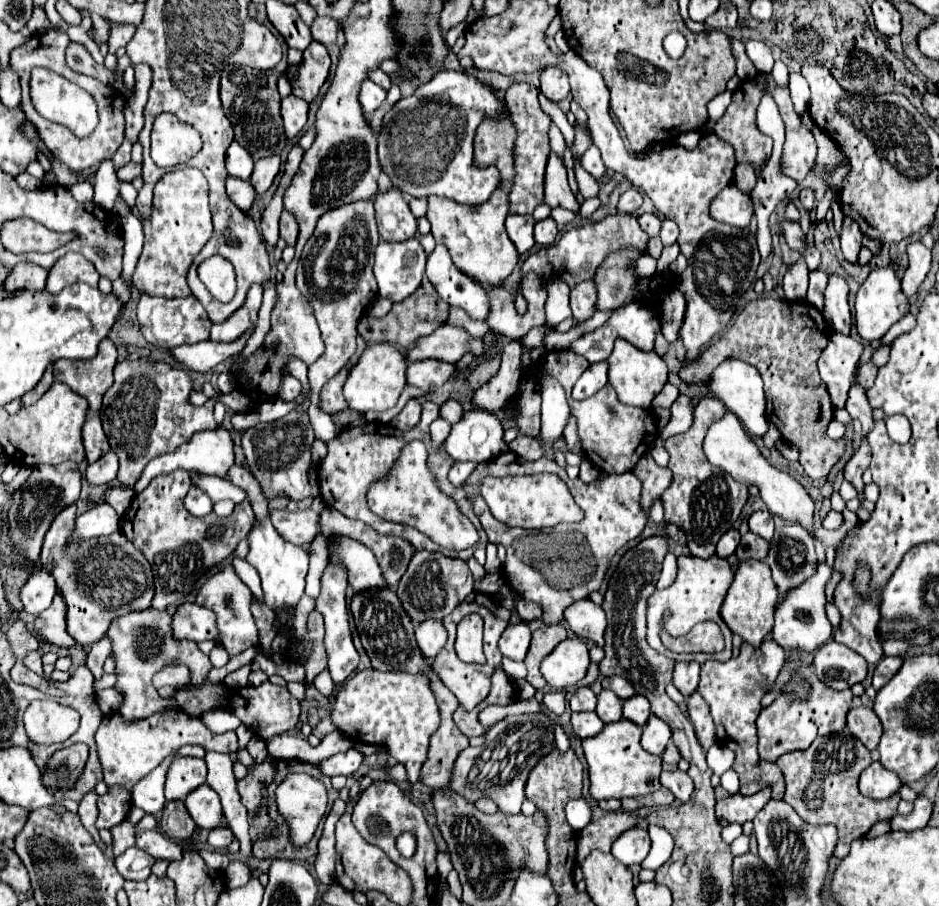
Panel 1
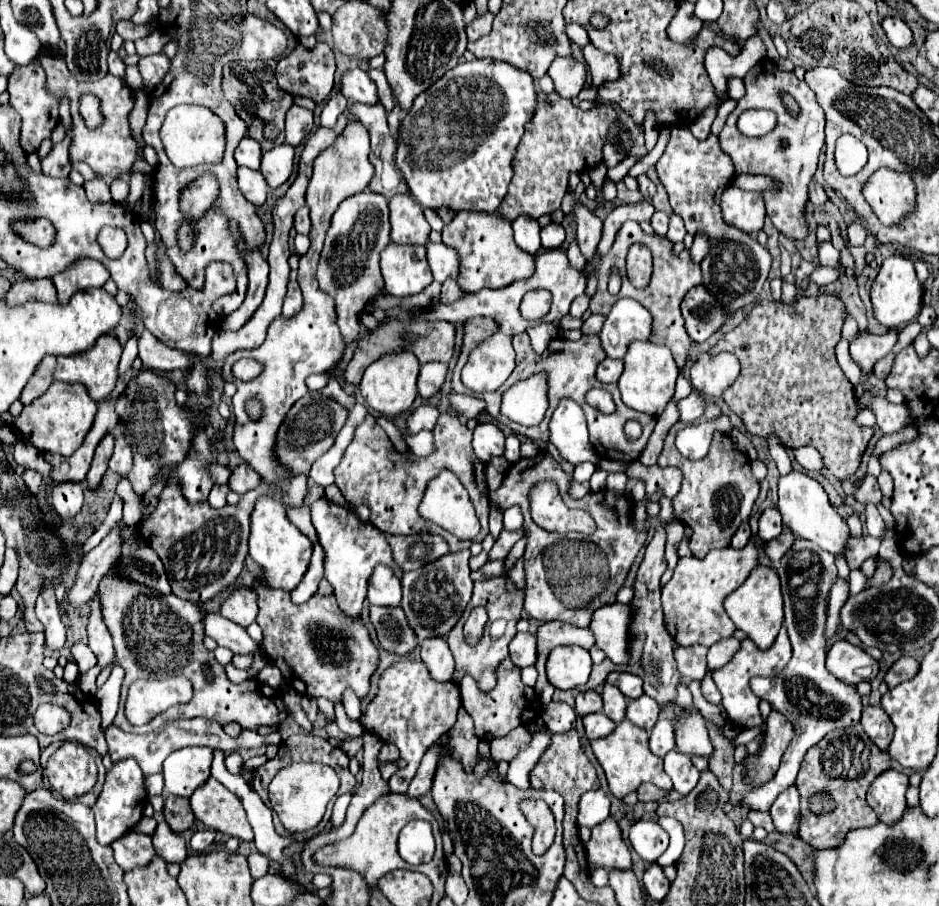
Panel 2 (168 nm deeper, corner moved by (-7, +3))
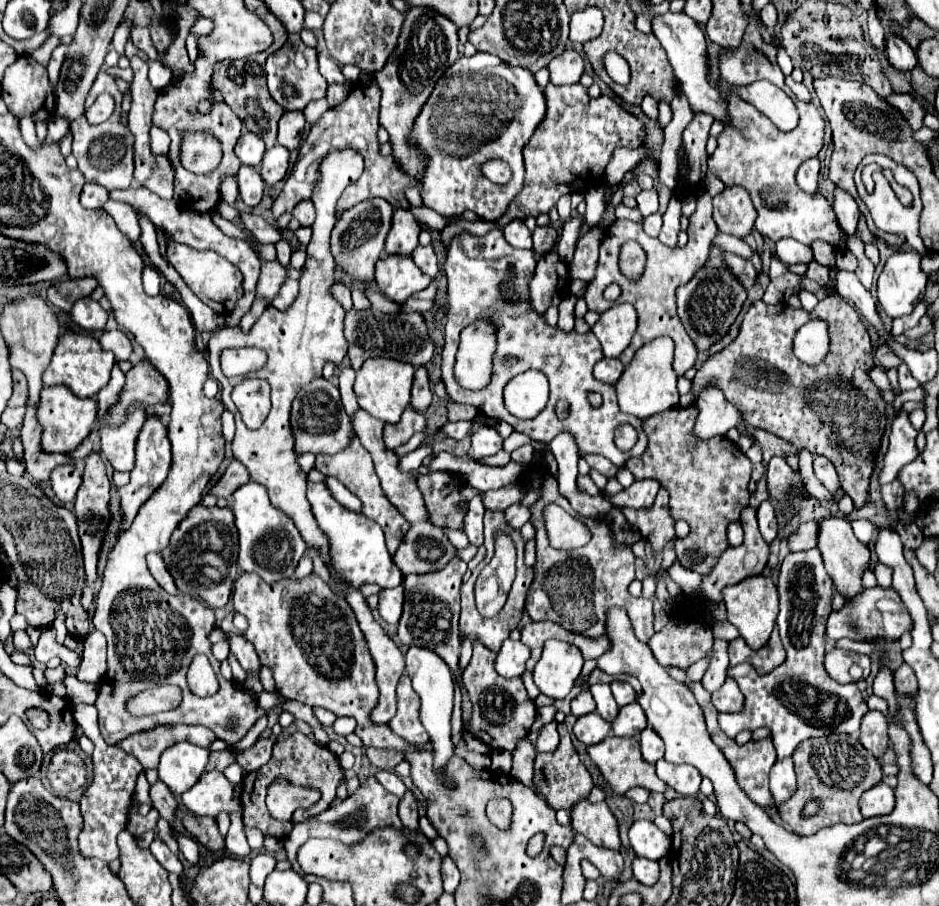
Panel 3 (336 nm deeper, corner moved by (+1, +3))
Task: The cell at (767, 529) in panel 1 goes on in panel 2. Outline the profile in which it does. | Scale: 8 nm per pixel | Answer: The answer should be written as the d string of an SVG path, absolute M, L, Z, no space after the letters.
M766 508L760 516L760 530L758 530L758 536L762 540L772 540L780 534L780 528L782 528L782 518L780 518L780 512L776 508Z

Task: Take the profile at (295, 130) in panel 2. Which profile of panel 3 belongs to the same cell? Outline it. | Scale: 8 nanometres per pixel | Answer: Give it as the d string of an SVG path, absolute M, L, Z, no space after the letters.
M284 112L278 122L278 144L288 150L296 150L300 146L298 136L304 132L304 114L302 112Z

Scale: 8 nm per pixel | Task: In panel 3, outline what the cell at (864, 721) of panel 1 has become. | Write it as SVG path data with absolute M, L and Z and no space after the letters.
M866 712L860 728L862 746L876 758L882 758L888 748L888 722L880 712Z

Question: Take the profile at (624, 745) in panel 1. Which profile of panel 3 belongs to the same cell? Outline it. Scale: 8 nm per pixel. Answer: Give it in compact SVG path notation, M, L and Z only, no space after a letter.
M608 736L604 742L596 744L596 746L588 746L588 754L592 758L592 762L600 768L602 776L606 778L606 782L612 786L612 790L616 794L626 794L630 788L634 786L642 786L648 788L652 792L666 792L666 784L656 776L654 772L654 764L646 762L640 754L640 744L636 738L616 738L616 736Z

